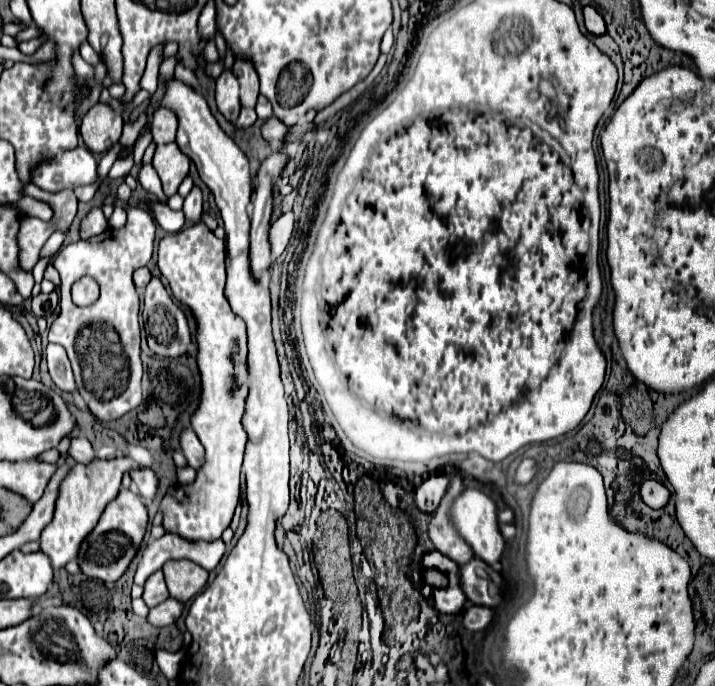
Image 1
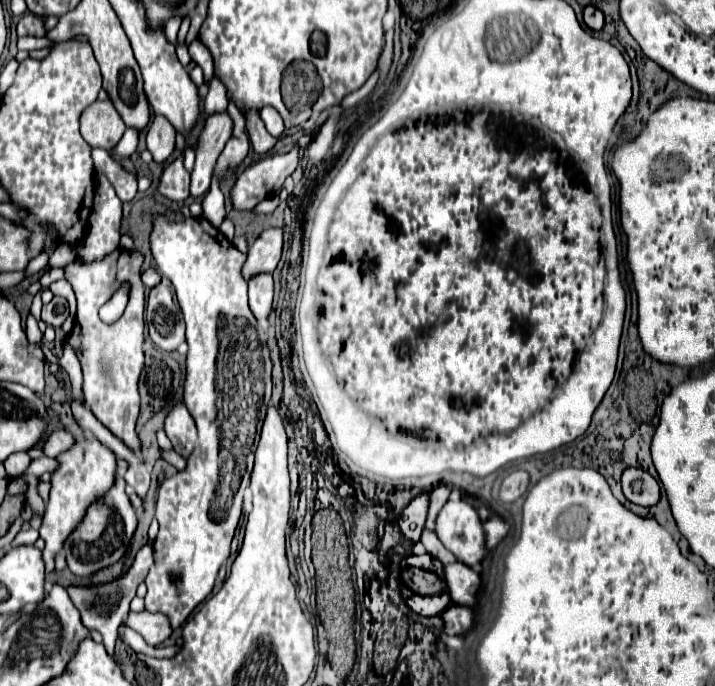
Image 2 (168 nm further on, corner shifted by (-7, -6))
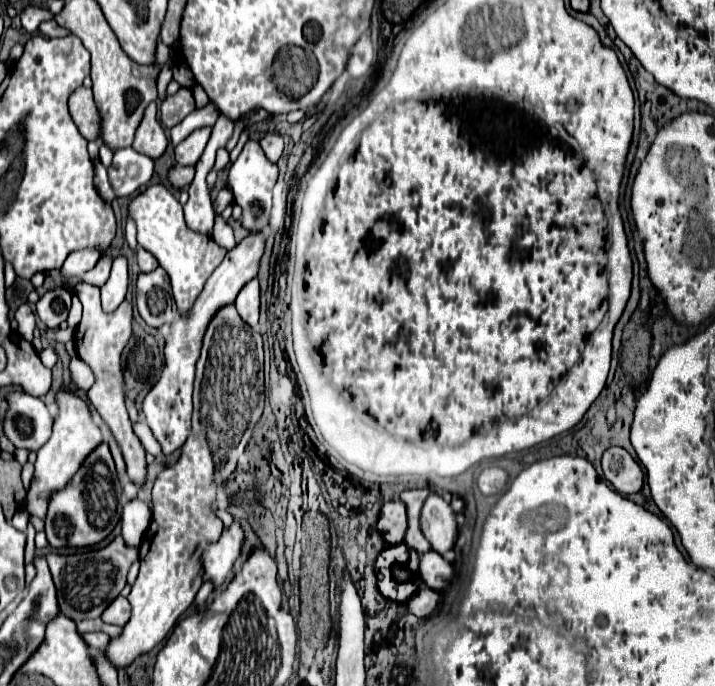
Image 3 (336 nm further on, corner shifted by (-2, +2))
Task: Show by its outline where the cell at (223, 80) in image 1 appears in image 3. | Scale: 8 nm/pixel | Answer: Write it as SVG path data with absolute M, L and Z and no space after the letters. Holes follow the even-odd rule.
M199 128L199 130L191 132L181 144L175 146L175 160L183 166L197 162L205 150L209 134L211 134L211 128Z

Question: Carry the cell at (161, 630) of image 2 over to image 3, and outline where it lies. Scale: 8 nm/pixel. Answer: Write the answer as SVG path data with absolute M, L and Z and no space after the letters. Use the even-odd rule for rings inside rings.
M117 596L101 614L101 620L107 624L115 624L115 626L123 626L123 622L127 622L127 616L131 616L131 606L127 606L127 598Z

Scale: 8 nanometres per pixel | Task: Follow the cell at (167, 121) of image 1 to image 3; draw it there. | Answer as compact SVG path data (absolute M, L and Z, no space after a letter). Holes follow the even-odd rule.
M151 102L141 118L141 124L135 130L135 138L133 138L133 150L137 150L139 154L145 154L149 158L159 158L165 148L167 148L167 138L165 132L161 128L161 124L157 122L157 104Z

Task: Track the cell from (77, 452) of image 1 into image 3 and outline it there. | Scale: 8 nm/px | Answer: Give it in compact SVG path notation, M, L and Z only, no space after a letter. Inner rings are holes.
M9 392L5 396L5 410L1 414L1 426L5 436L15 448L39 450L51 436L53 416L41 398L25 392Z

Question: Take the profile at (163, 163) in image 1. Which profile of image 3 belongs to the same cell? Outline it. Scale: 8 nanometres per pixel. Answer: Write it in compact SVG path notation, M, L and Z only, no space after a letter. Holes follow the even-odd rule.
M175 166L171 172L169 172L169 180L173 182L173 186L177 188L185 188L191 184L195 176L195 166Z

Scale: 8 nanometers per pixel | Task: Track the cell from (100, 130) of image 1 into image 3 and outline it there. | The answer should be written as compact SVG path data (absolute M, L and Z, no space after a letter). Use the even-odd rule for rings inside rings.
M79 86L71 96L69 96L69 112L73 122L77 124L79 132L87 140L97 140L99 138L99 112L95 110L95 100L91 88Z

